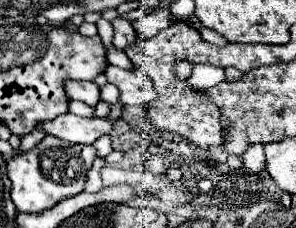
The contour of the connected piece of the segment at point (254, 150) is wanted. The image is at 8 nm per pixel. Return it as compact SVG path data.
M250 146L248 150L246 150L246 154L244 154L244 164L246 164L246 168L248 170L252 170L252 172L264 172L266 168L264 168L264 164L266 164L266 160L264 160L264 148L262 146Z

